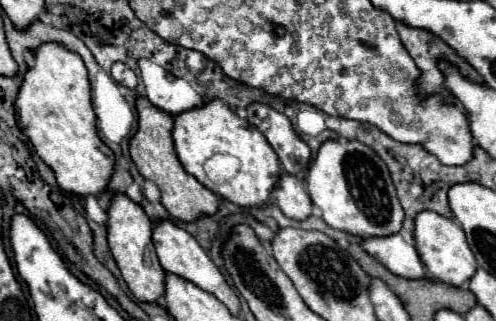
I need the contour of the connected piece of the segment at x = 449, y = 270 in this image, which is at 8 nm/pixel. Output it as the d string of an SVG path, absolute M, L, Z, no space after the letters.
M422 210L414 218L414 240L416 240L416 250L418 256L430 274L430 278L452 284L452 286L462 286L470 280L476 268L474 254L470 252L466 244L466 236L452 218L444 218L432 210Z

